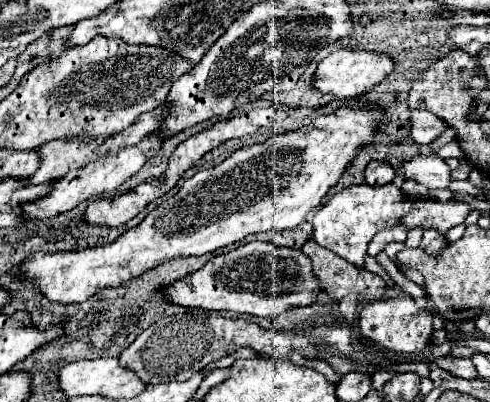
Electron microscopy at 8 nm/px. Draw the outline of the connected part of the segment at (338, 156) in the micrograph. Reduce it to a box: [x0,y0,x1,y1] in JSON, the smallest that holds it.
[21,96,385,304]

